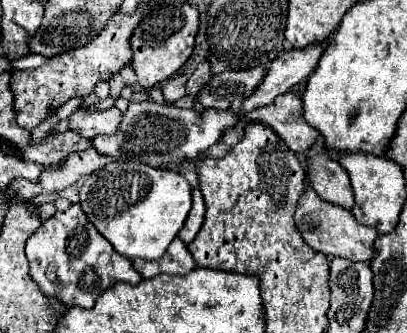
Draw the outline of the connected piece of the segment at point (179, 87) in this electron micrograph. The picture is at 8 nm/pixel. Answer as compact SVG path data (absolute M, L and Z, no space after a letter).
M175 75L171 77L169 81L163 83L163 97L165 97L165 103L175 103L179 101L183 95L185 95L185 83L187 83L187 77L185 75Z

